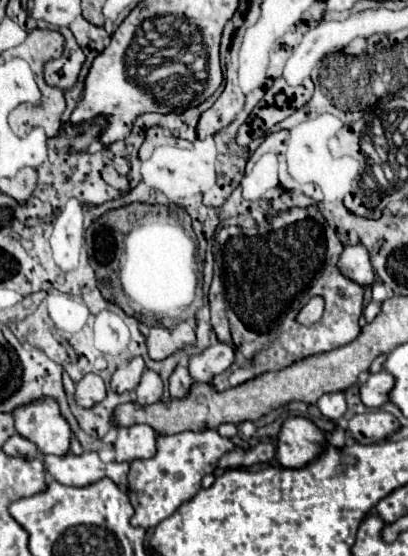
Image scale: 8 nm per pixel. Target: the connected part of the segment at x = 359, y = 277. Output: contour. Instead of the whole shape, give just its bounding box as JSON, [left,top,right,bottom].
[337,243,383,286]

